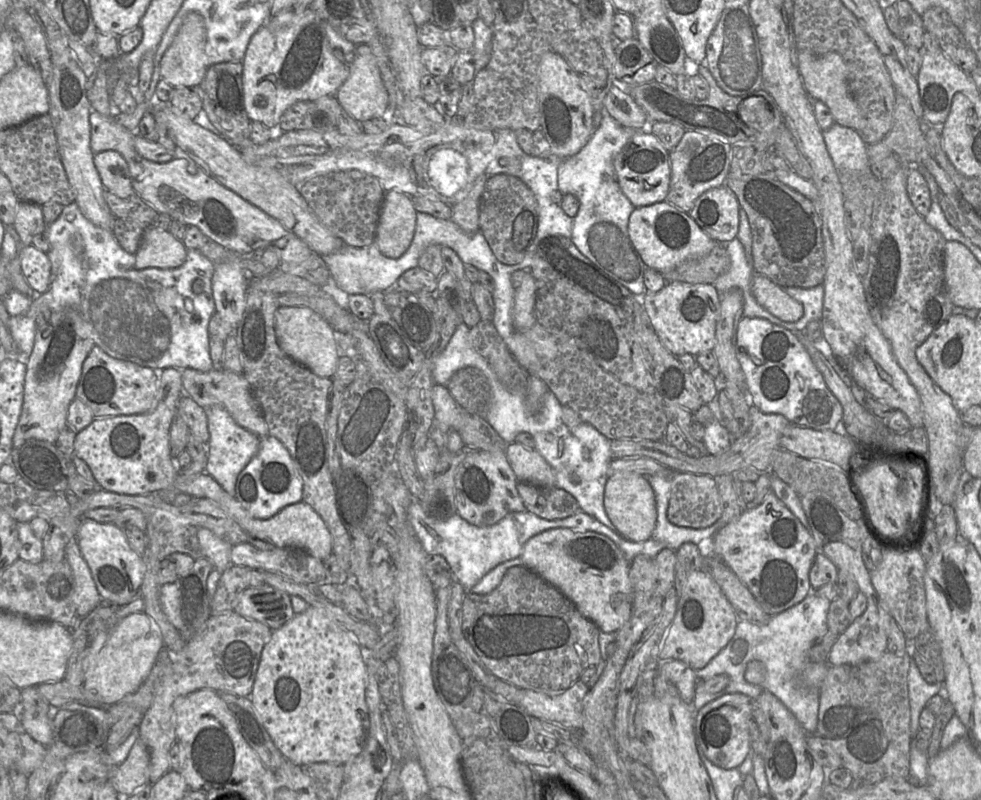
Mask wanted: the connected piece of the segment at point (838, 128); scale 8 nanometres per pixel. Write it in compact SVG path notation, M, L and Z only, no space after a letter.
M837 123L823 131L827 150L841 174L872 176L867 144L858 131Z

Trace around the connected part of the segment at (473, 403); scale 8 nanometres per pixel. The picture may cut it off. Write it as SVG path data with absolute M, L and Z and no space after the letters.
M471 366L458 370L446 388L466 413L486 417L492 392L488 379L481 370Z

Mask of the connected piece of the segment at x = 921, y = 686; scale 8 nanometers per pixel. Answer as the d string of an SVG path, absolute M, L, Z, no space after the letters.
M912 661L907 677L908 698L910 707L910 733L911 740L915 738L920 730L919 717L921 711L926 707L928 701L937 694L942 694L943 684L929 684L922 677L916 663Z

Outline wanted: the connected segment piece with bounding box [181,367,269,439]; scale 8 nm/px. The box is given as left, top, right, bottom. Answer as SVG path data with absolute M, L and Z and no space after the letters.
M213 367L208 372L201 372L192 368L181 371L183 391L202 408L218 406L225 409L237 424L254 434L264 438L269 435L269 428L265 418L254 398L251 387L241 373L234 373L219 367Z

